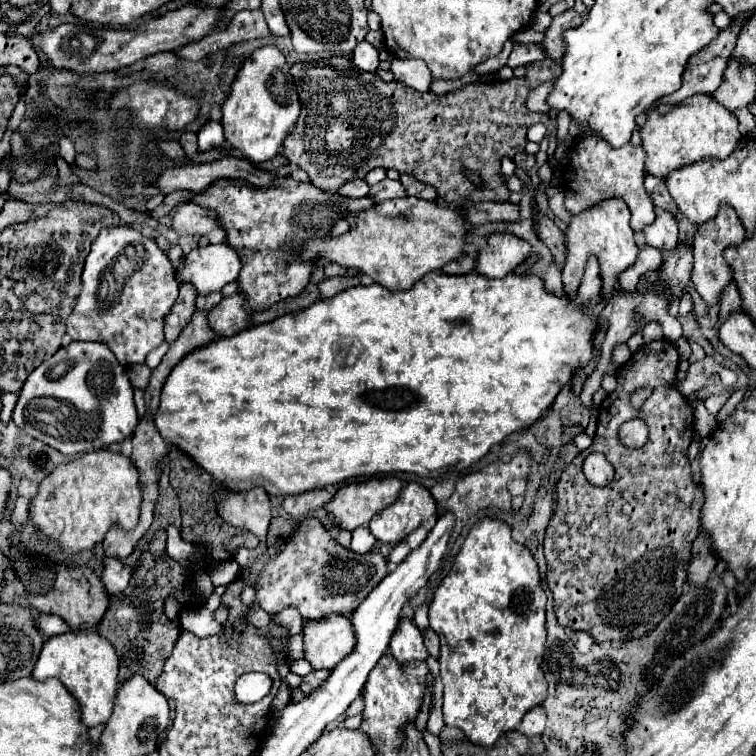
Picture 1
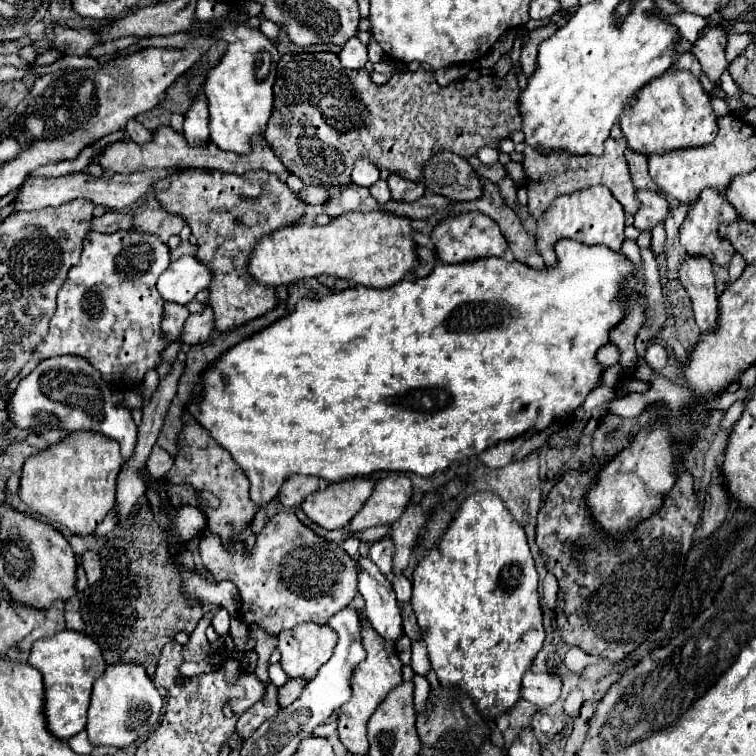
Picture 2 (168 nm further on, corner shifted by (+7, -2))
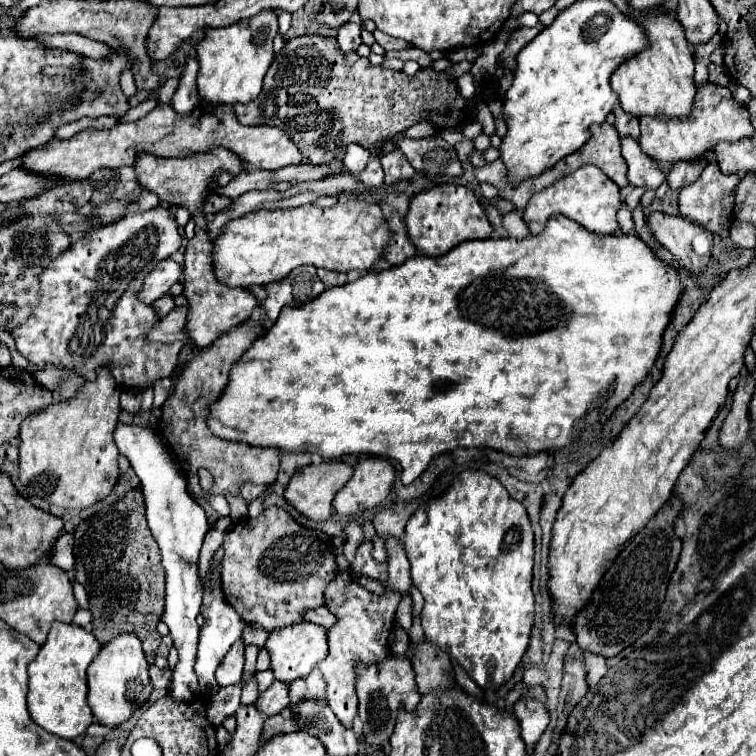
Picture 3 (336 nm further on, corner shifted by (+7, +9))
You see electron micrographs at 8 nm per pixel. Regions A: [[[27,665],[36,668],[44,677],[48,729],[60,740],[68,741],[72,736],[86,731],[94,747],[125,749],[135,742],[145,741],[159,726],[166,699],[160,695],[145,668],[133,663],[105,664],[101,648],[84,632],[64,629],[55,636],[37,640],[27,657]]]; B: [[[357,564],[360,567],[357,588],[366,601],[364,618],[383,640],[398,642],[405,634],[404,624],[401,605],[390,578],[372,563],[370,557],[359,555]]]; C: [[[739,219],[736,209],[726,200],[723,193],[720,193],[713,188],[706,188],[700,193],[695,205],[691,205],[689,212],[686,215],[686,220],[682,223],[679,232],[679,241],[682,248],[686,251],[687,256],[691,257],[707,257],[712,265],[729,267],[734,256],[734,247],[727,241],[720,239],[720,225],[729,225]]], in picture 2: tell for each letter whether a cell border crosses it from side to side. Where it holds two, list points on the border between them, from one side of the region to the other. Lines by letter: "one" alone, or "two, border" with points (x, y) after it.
A: two, border (107, 665), (93, 684), (87, 707), (85, 730)
B: one
C: one

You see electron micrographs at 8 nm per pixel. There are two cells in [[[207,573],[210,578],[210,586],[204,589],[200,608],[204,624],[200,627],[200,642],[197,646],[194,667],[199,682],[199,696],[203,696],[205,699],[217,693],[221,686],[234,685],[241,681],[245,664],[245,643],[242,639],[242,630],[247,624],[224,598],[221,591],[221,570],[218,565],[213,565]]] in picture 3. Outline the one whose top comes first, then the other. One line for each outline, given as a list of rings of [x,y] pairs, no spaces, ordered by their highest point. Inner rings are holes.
[[[213,565],[207,573],[210,578],[210,586],[204,589],[200,608],[200,614],[204,617],[204,624],[200,627],[200,642],[197,646],[194,667],[199,682],[199,696],[203,696],[205,699],[213,696],[220,690],[221,685],[218,685],[215,678],[216,669],[219,669],[220,662],[223,661],[224,656],[228,653],[230,647],[235,644],[235,641],[242,638],[242,630],[247,624],[224,598],[221,591],[221,570],[218,565]]]
[[[242,638],[237,639],[235,644],[230,647],[230,650],[224,656],[222,662],[220,662],[219,669],[216,669],[215,678],[218,685],[222,687],[228,685],[234,685],[241,681],[243,674],[243,667],[245,664],[245,645]]]

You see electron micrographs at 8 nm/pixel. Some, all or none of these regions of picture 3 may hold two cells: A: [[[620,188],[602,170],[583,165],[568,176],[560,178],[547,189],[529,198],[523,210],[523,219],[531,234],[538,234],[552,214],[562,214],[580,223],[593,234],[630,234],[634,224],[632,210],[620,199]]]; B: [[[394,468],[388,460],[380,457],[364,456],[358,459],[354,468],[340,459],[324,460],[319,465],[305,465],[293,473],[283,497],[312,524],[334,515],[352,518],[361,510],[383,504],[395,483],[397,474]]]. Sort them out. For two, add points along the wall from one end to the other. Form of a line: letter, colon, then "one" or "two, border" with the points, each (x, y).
A: two, border (622, 201), (616, 213), (619, 232)
B: two, border (353, 468), (349, 478), (331, 499), (334, 514)

